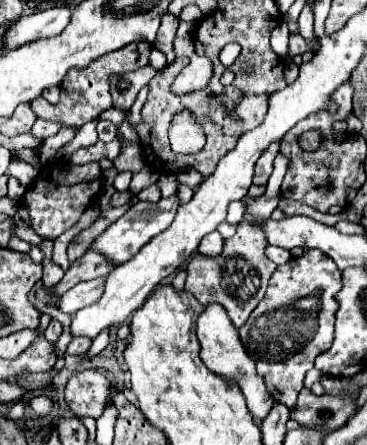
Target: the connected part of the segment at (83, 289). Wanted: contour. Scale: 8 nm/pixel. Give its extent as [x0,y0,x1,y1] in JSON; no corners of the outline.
[57,279,105,315]

